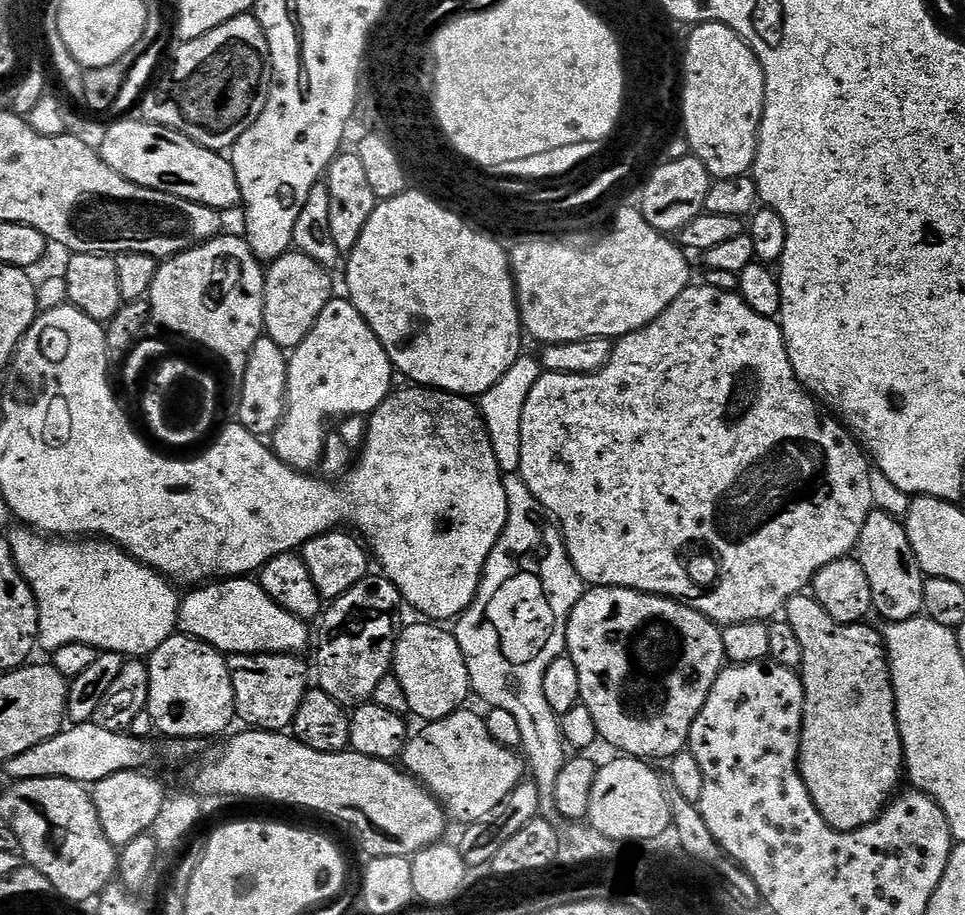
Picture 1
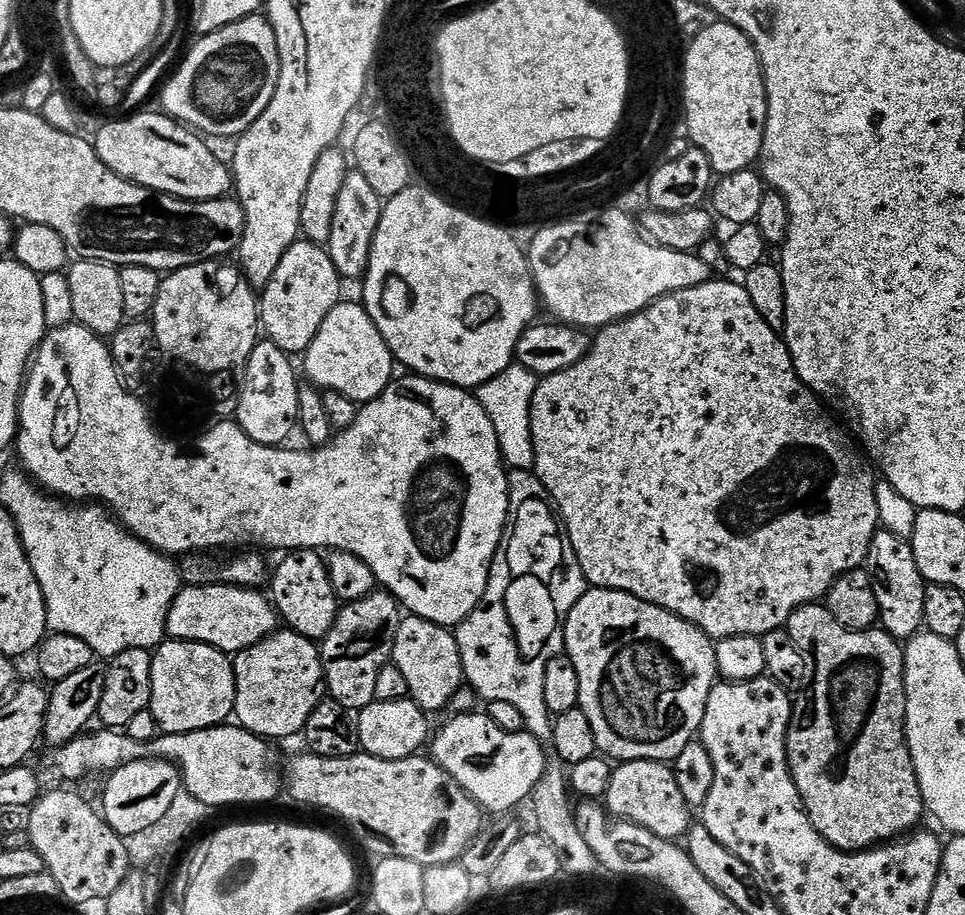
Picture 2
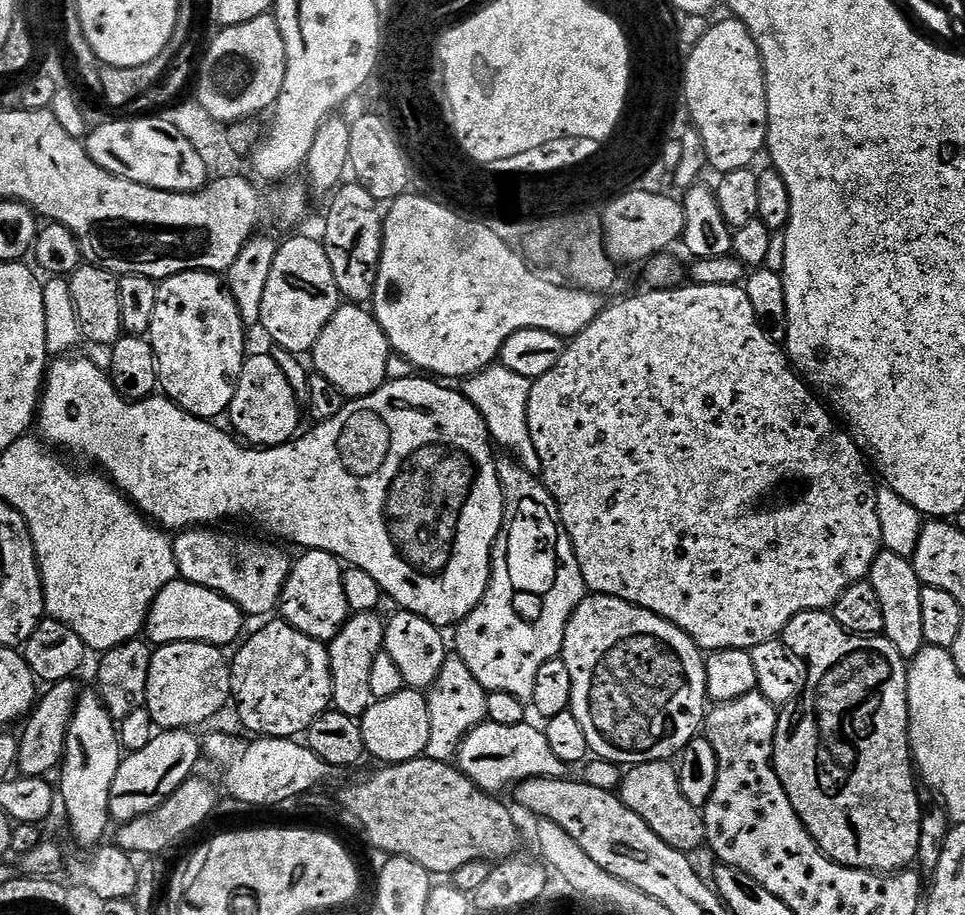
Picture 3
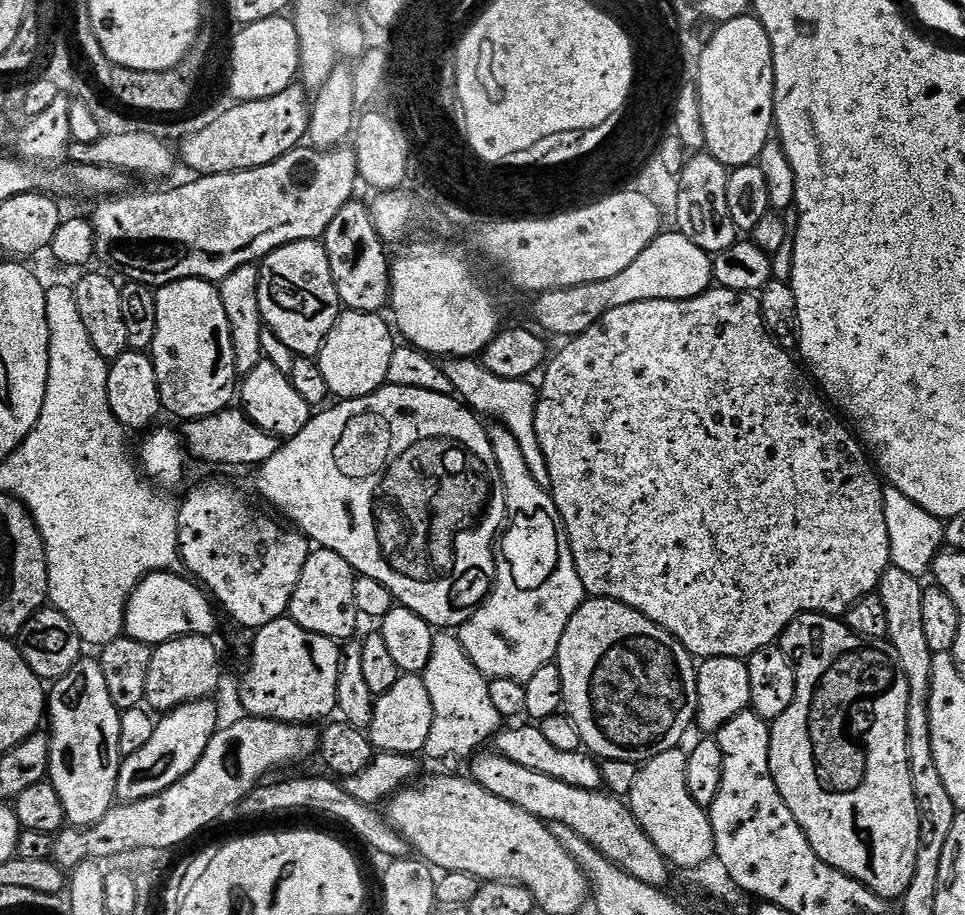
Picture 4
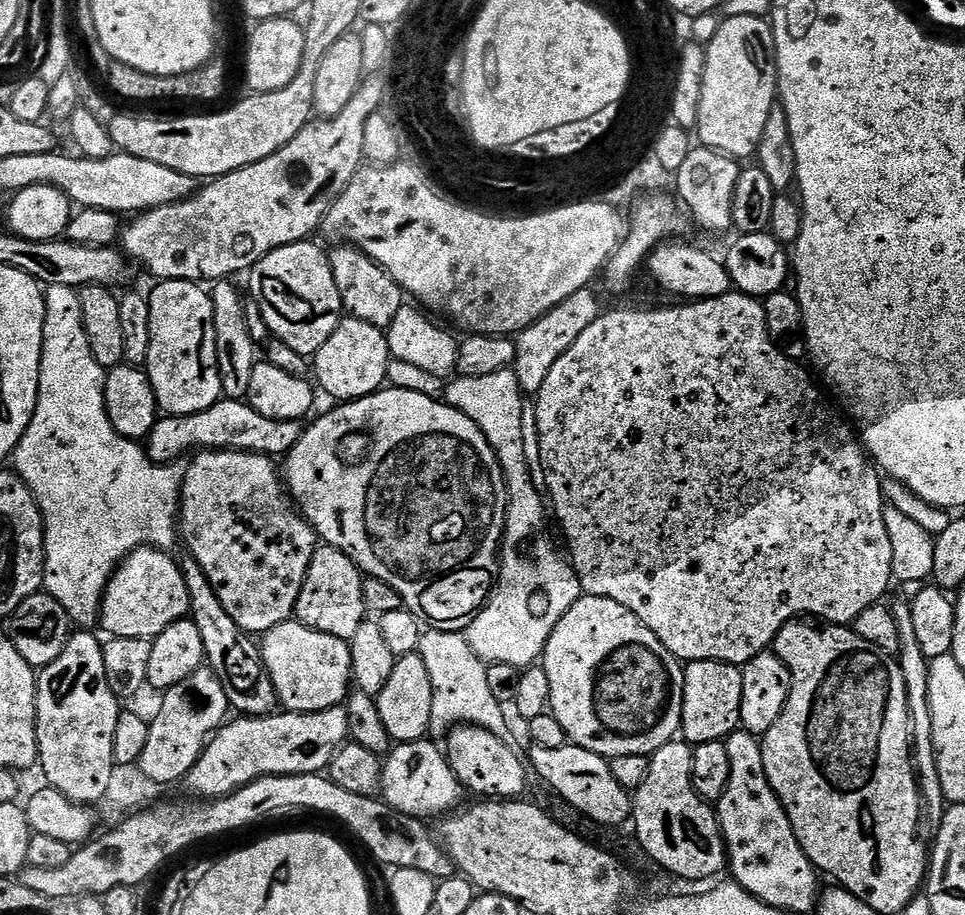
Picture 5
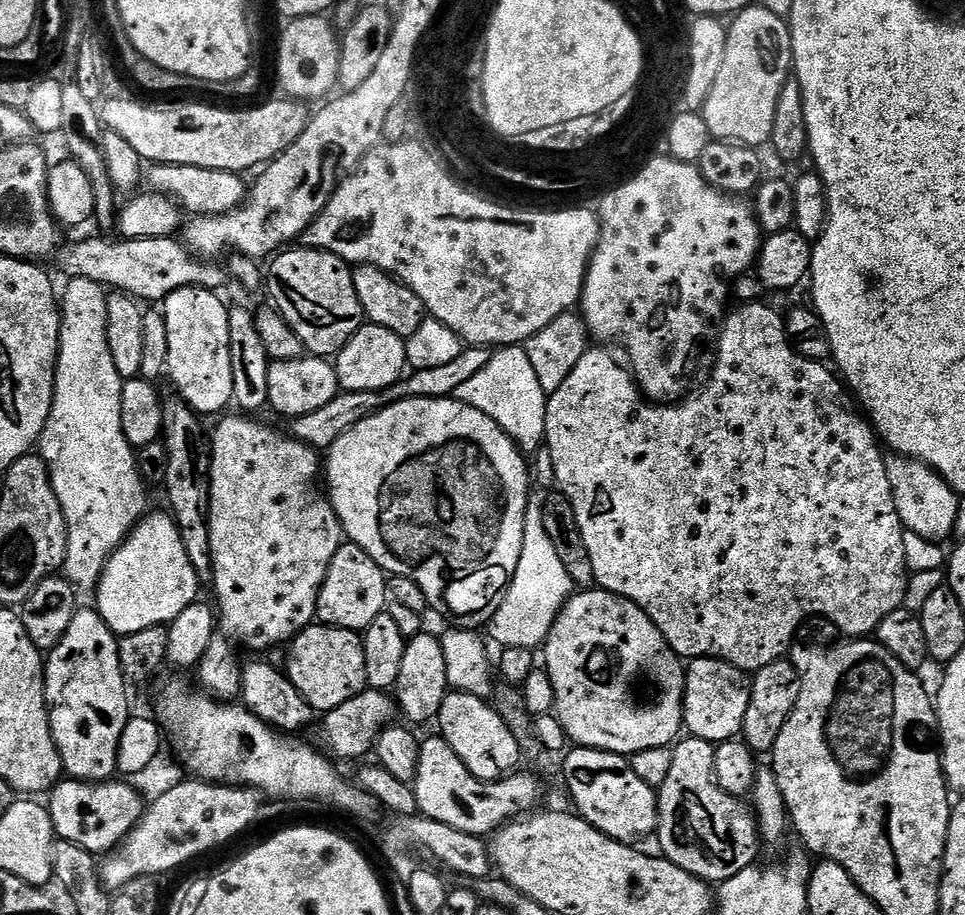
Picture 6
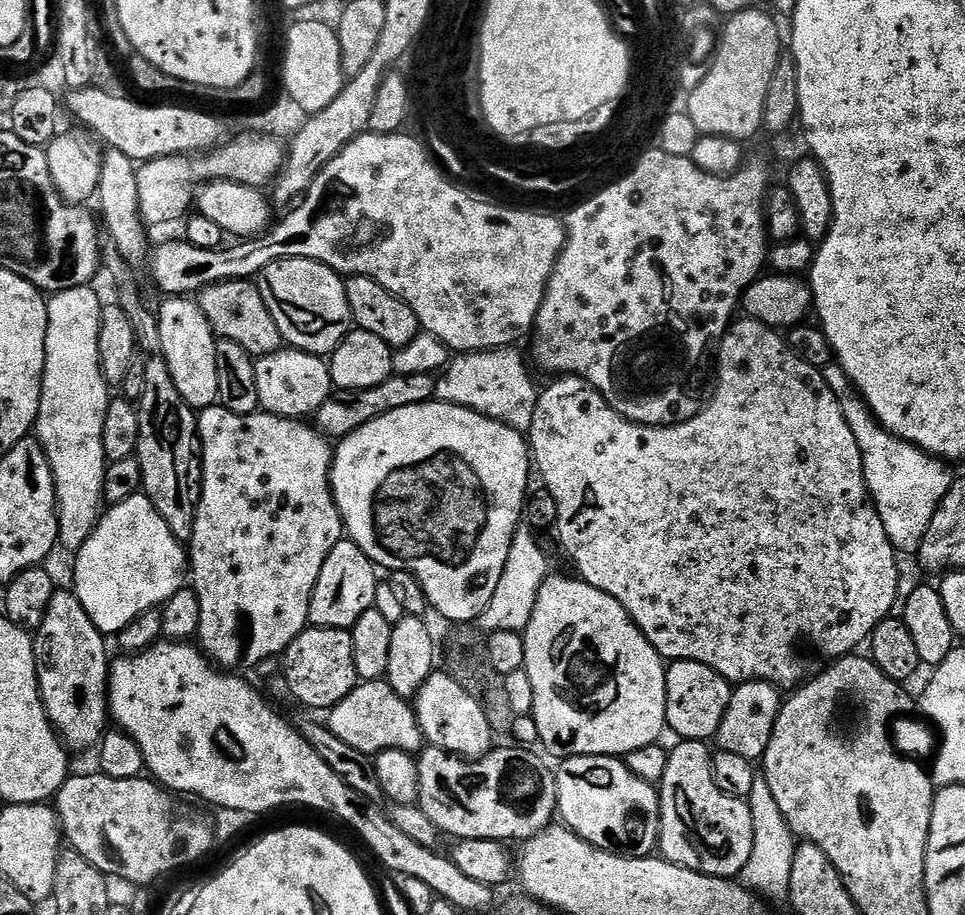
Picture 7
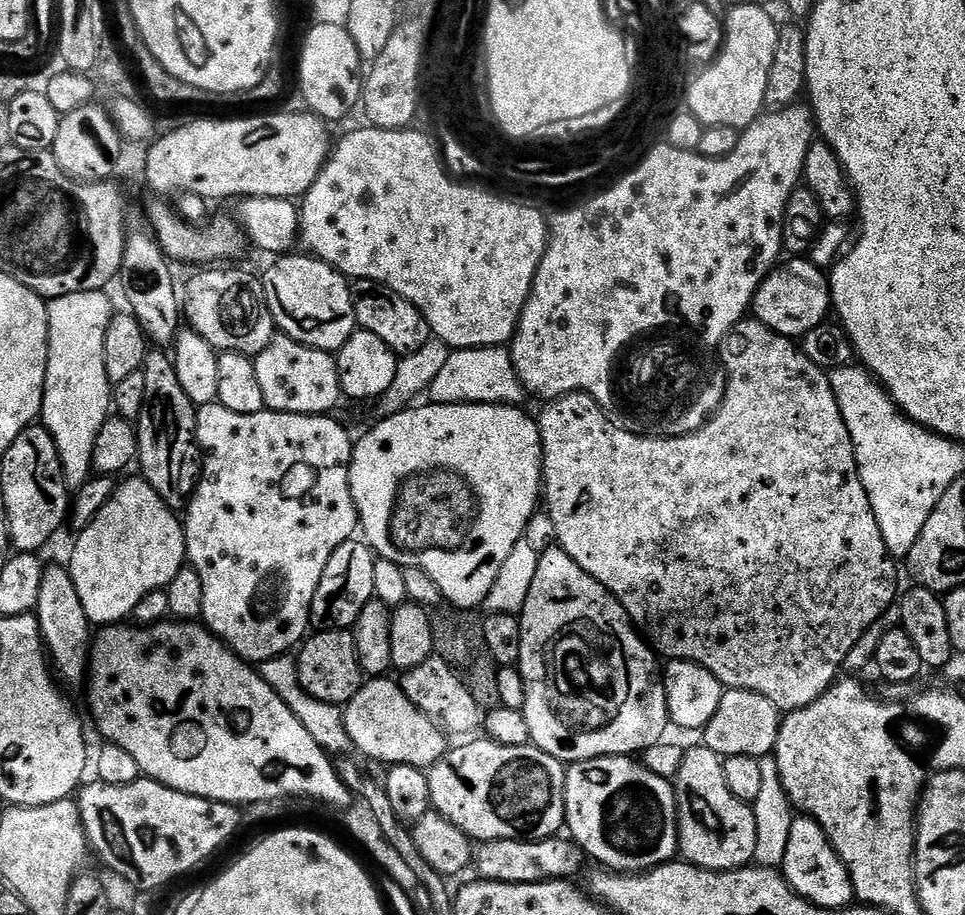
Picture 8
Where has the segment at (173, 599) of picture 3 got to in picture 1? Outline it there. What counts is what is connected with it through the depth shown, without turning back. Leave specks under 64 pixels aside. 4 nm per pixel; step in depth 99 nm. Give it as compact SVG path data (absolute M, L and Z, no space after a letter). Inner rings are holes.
M220 578L215 582L193 587L189 592L192 593L185 595L180 602L179 631L185 636L193 636L195 640L206 642L219 652L238 656L259 656L262 652L300 654L308 644L309 625L294 614L282 610L282 606L278 606L278 602L274 602L255 579Z

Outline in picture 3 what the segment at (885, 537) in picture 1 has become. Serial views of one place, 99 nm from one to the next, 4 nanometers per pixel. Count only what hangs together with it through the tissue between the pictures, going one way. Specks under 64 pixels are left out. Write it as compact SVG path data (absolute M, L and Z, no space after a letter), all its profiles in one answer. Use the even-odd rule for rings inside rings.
M882 550L874 558L866 579L874 586L878 599L882 601L882 622L884 623L882 635L892 643L894 650L898 650L898 654L904 656L905 661L910 662L926 647L922 634L922 585L911 559Z

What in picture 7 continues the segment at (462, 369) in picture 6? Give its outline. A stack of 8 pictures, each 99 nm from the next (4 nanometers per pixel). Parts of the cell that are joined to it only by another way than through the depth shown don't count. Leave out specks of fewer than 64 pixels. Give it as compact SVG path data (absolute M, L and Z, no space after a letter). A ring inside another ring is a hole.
M410 374L406 376L391 375L386 382L364 391L335 391L327 402L315 413L317 427L326 436L334 440L344 439L354 430L360 429L366 422L372 421L390 410L401 409L402 406L427 404L436 395L437 377L433 374Z

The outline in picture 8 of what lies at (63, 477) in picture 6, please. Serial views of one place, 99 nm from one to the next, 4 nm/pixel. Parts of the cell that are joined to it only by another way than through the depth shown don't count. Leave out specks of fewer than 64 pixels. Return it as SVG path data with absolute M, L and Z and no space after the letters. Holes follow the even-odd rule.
M107 291L66 294L57 300L48 300L48 365L44 383L44 407L42 424L54 438L62 462L64 479L73 489L82 487L93 471L94 442L98 442L98 430L107 422L114 408L114 385L106 378L106 330L114 315L112 300Z

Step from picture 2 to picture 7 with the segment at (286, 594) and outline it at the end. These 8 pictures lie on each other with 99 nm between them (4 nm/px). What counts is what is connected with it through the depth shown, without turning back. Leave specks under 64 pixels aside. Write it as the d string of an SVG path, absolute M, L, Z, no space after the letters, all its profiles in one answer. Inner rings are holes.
M350 538L339 540L330 550L326 562L322 566L322 574L318 574L318 582L314 586L314 594L310 602L308 623L314 628L343 628L350 630L373 608L376 602L376 585L378 583L377 565Z

